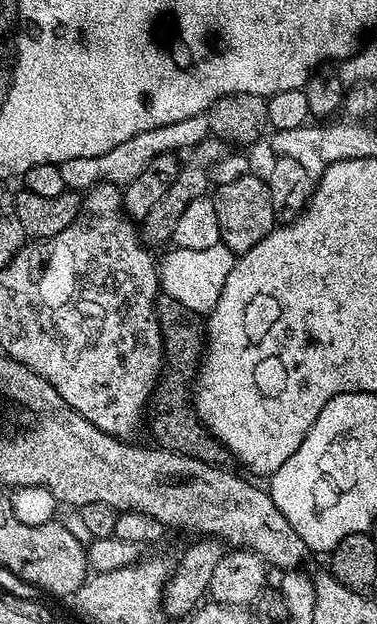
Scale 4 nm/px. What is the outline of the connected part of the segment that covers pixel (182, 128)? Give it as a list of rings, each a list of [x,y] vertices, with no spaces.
[[[206,114],[189,116],[189,120],[177,120],[177,124],[161,124],[161,128],[149,128],[149,132],[137,132],[129,140],[117,144],[117,148],[109,148],[109,152],[101,152],[101,156],[81,156],[77,160],[65,160],[58,163],[61,168],[61,177],[69,190],[86,192],[102,182],[111,182],[120,188],[127,183],[137,180],[145,168],[162,154],[173,154],[176,152],[194,151],[197,144],[204,142],[211,134],[207,123]]]

